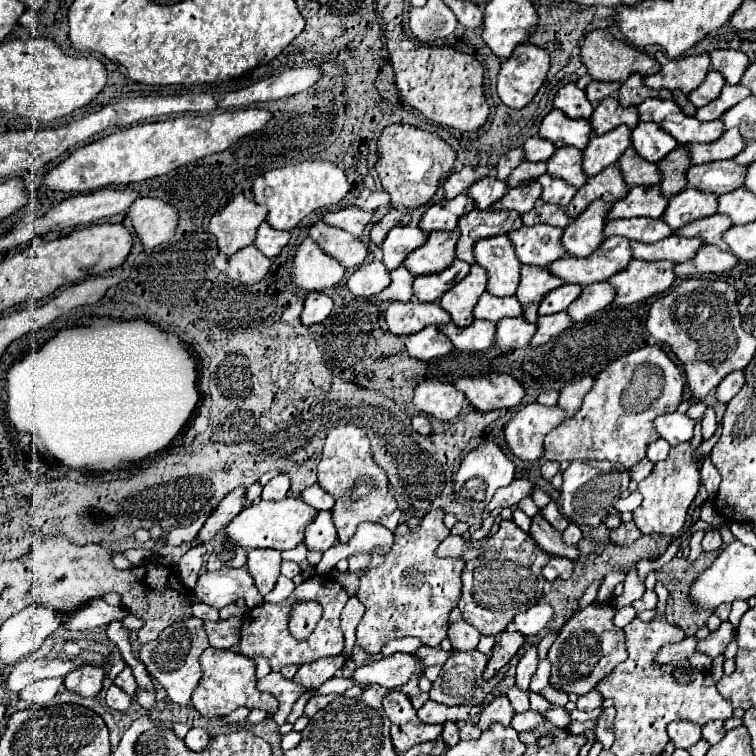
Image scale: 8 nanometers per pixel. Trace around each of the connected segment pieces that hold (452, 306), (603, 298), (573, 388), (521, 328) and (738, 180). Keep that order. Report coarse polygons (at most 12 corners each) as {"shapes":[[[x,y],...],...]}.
{"shapes":[[[473,265],[439,305],[459,327],[473,323],[473,307],[487,275]],[[591,283],[567,307],[573,321],[607,307],[615,289],[609,283]],[[593,377],[567,385],[559,395],[559,407],[571,417],[579,411]],[[521,317],[501,319],[495,347],[527,347],[535,323]],[[733,159],[691,165],[687,185],[721,195],[743,185]]]}

